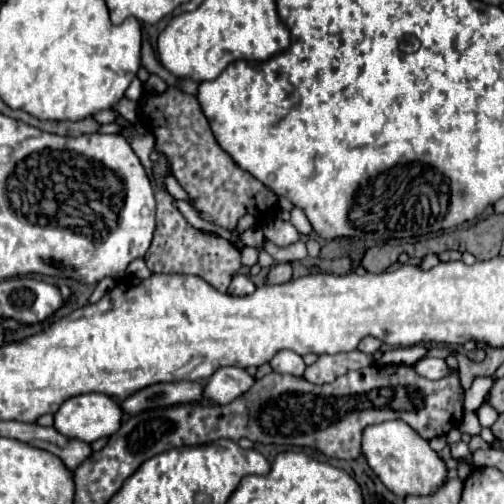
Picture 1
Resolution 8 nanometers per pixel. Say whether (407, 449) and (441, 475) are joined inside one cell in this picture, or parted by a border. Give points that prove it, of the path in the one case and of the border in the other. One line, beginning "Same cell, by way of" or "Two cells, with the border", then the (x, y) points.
Same cell, by way of (440, 472)

